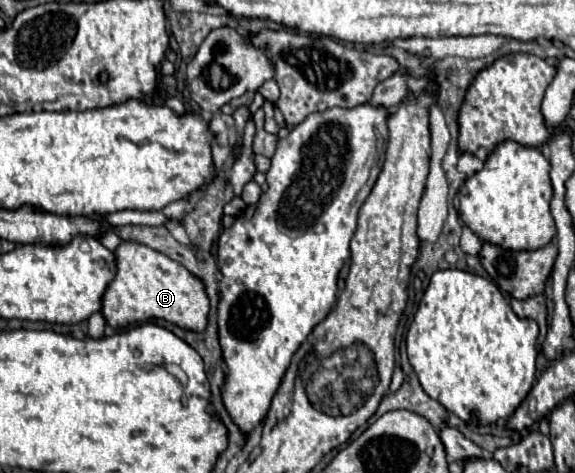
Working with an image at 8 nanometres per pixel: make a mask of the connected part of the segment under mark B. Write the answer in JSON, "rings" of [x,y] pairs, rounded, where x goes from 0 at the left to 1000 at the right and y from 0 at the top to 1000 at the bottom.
{"rings":[[[210,514],[200,531],[200,543],[203,581],[179,628],[176,653],[179,670],[193,691],[214,696],[259,674],[287,674],[329,700],[357,700],[363,666],[363,628],[350,590],[329,581],[329,573],[315,556],[245,514]]]}

